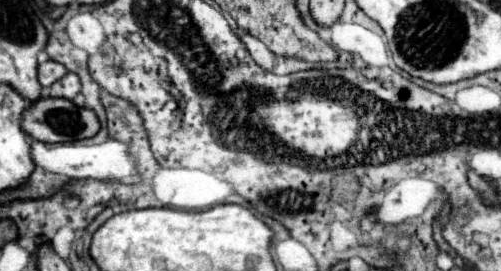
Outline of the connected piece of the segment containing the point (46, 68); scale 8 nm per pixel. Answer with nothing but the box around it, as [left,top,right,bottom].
[37,61,67,87]

